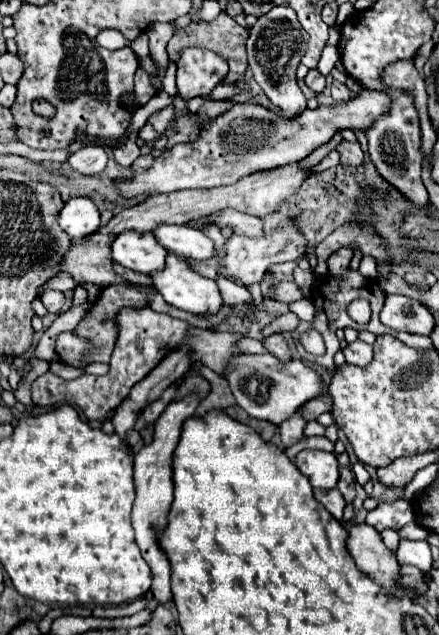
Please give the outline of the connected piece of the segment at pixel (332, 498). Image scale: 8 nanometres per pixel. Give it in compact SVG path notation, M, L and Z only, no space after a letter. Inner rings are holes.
M334 488L334 490L314 490L314 498L316 498L336 520L340 520L340 524L344 524L342 512L344 512L346 502L344 502L342 494L340 494L336 488Z

